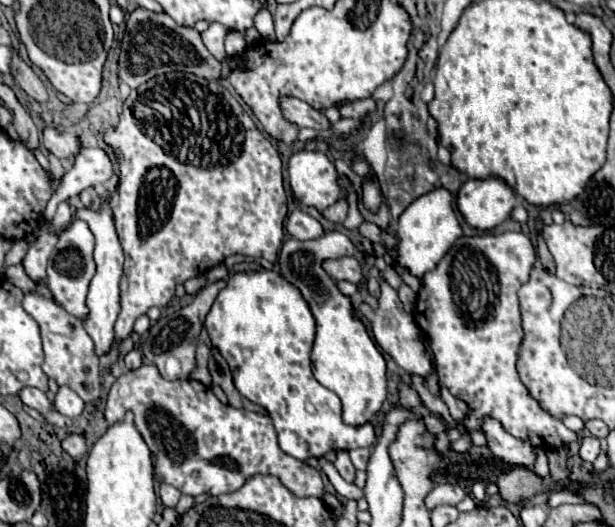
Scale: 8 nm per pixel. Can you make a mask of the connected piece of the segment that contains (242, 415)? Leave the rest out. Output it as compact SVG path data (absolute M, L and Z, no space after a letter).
M142 364L138 370L124 372L112 384L108 398L106 398L106 406L104 406L106 424L112 426L120 422L128 410L134 414L136 428L140 430L140 436L150 448L152 464L154 464L154 478L158 482L166 482L178 488L182 494L220 496L220 494L228 494L228 492L242 488L244 482L256 474L270 474L270 476L276 476L296 496L314 496L314 498L324 496L322 474L318 478L318 470L314 466L308 466L306 462L300 462L280 450L276 430L268 416L224 406L212 394L212 390L204 386L202 382L196 382L190 378L170 382L160 376L154 364Z

